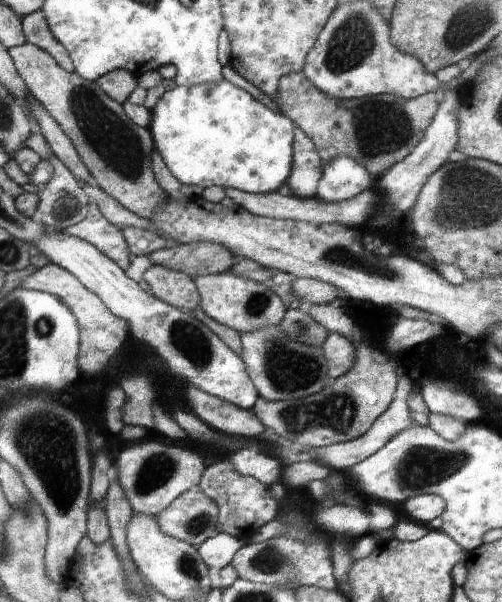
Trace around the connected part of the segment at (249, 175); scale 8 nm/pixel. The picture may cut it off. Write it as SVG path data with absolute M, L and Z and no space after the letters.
M225 78L215 84L179 86L165 91L152 108L150 133L155 149L167 168L181 184L200 188L234 188L249 193L265 194L286 184L293 166L293 122L283 113L271 110L245 90Z

